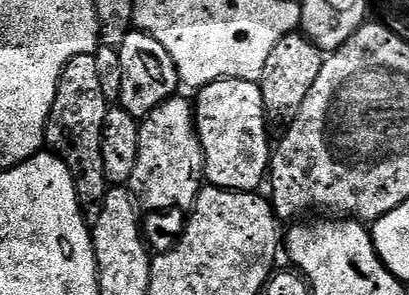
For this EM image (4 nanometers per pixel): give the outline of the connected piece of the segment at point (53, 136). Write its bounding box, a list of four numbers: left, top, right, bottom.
[45,54,111,223]

